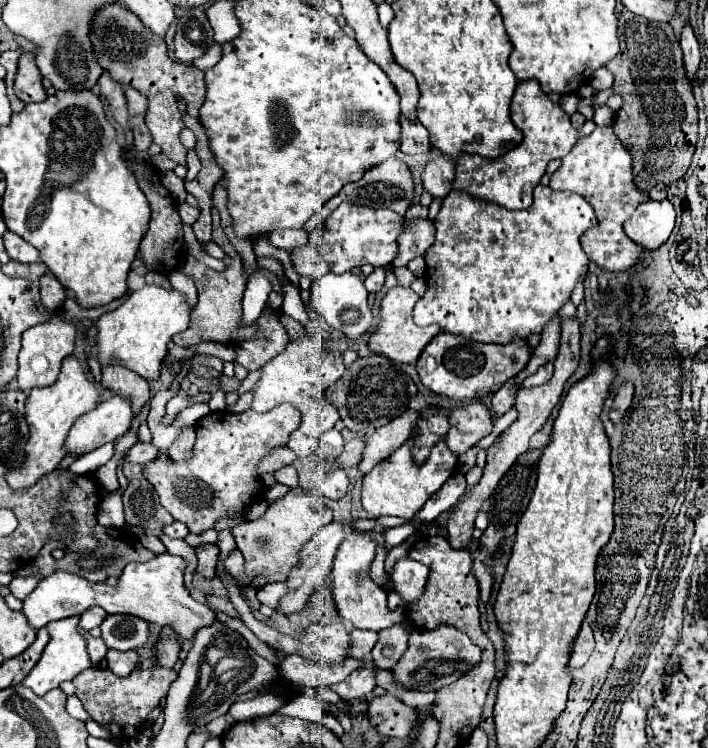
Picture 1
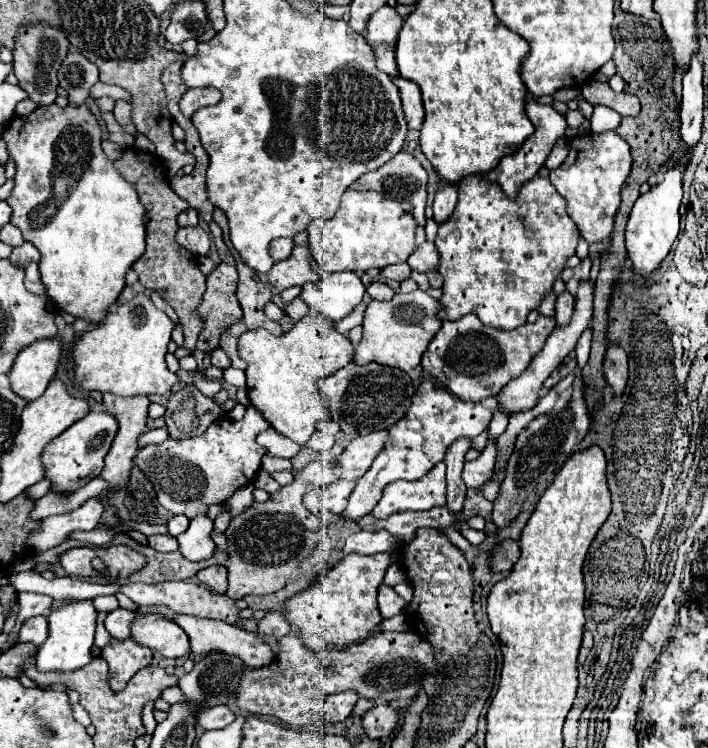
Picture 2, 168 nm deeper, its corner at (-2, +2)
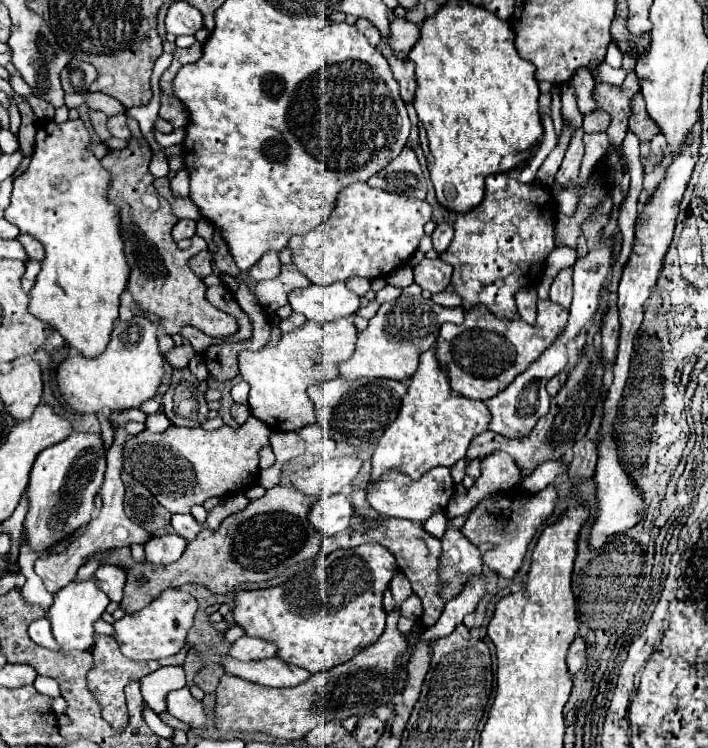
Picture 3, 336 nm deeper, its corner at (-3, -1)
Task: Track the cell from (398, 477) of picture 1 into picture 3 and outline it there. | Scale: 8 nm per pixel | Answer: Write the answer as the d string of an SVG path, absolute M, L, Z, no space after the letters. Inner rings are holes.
M435 467L433 471L425 473L419 481L413 481L401 473L389 473L381 479L377 487L369 489L367 501L383 517L401 517L401 519L425 523L431 515L447 509L447 503L453 497L453 493L455 493L455 483L451 479L450 468Z

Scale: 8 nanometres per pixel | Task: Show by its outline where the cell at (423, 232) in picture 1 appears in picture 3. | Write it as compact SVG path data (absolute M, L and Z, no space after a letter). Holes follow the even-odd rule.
M423 259L415 265L415 283L421 289L427 289L429 293L441 293L451 279L453 267L449 267L445 261L437 259Z

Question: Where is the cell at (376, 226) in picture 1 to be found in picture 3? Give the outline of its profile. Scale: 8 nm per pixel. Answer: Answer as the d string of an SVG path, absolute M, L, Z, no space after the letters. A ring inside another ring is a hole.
M355 183L339 193L337 205L325 223L321 223L319 227L315 227L305 235L293 235L289 239L289 247L293 251L293 263L315 285L345 281L351 275L367 279L387 277L391 271L403 267L417 251L419 239L423 237L423 225L429 221L429 217L431 217L431 205L427 201L387 193L383 189L373 189L367 183Z

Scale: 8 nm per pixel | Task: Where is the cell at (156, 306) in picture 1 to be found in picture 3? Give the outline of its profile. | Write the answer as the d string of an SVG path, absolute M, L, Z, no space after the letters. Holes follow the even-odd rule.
M135 315L131 321L115 321L115 329L111 333L111 341L107 349L97 357L73 355L65 359L57 369L57 383L65 397L65 401L79 413L97 413L97 411L115 411L115 409L131 409L139 407L143 401L153 399L163 381L163 355L159 351L159 323L149 315Z

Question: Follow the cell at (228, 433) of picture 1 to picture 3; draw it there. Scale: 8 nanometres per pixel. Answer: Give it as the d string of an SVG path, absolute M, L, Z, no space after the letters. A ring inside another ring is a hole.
M255 417L237 429L227 425L215 431L173 425L165 433L145 429L125 443L123 469L149 487L169 513L189 513L193 505L203 505L211 497L231 497L253 487L259 475L259 451L269 445L269 435L271 429Z

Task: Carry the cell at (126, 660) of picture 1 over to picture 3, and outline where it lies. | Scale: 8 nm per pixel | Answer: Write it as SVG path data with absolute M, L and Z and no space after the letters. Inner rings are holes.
M97 635L95 637L95 647L91 651L93 655L93 669L89 671L89 689L97 695L99 703L101 703L101 711L103 711L103 719L107 719L111 723L111 727L115 731L123 731L123 727L127 725L127 707L125 707L125 685L133 679L141 679L153 671L157 671L159 667L164 666L182 666L185 662L185 649L173 657L157 659L157 661L137 662L131 659L125 659L125 655L121 655L117 641L113 637L107 635Z

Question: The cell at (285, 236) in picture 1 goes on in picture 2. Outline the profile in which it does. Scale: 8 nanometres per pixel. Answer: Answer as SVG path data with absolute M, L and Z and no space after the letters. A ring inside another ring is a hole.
M276 238L270 242L270 256L274 258L274 262L282 262L292 252L292 248L294 244L290 238Z

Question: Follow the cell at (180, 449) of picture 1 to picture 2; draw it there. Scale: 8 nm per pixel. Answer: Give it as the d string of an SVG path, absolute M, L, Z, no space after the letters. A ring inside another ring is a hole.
M188 384L170 396L164 420L170 436L182 440L204 432L220 414L222 410L212 398L204 396L194 384Z

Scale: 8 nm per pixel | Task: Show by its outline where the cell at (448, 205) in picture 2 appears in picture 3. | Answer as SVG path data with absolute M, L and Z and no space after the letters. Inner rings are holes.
M441 221L441 223L435 227L435 231L433 231L431 237L433 237L433 249L435 249L437 253L443 253L443 251L449 247L451 239L453 239L453 225L447 223L447 221Z

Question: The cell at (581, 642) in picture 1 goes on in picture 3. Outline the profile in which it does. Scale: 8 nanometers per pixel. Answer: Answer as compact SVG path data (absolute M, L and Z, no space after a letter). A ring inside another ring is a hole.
M577 635L575 643L569 649L569 671L571 671L571 675L575 675L583 667L583 663L585 663L585 649L587 649L585 639L581 635Z

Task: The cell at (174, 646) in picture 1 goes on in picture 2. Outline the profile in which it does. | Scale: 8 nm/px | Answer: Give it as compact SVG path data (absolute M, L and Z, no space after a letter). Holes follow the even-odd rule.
M158 612L136 616L130 628L134 642L158 650L166 658L180 658L190 652L188 634L174 620L168 620Z

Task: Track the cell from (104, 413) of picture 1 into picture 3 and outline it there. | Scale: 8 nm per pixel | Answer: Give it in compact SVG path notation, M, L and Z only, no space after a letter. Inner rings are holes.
M71 433L61 443L47 447L45 451L41 451L41 455L37 455L33 471L31 471L31 481L27 487L29 511L27 511L27 517L23 523L27 529L27 541L29 541L31 549L43 551L43 549L55 545L57 541L61 541L63 537L71 535L73 531L77 531L79 527L85 527L91 521L93 499L95 499L95 495L103 483L105 463L107 461L105 461L103 437L97 433Z

